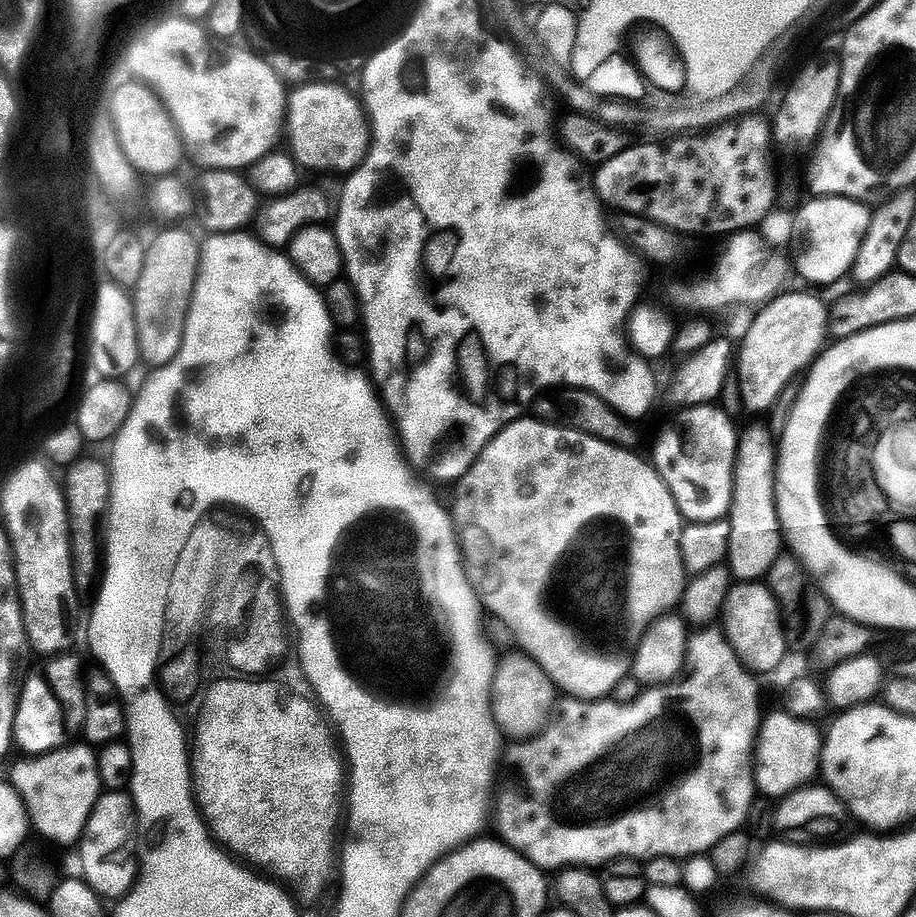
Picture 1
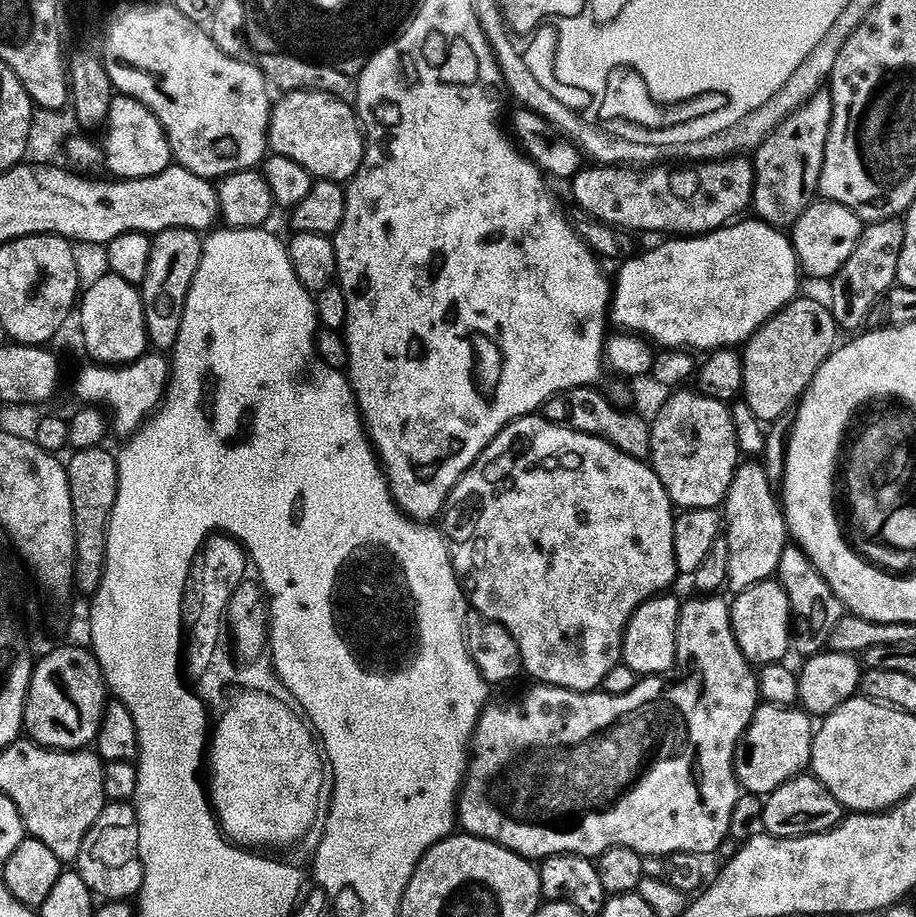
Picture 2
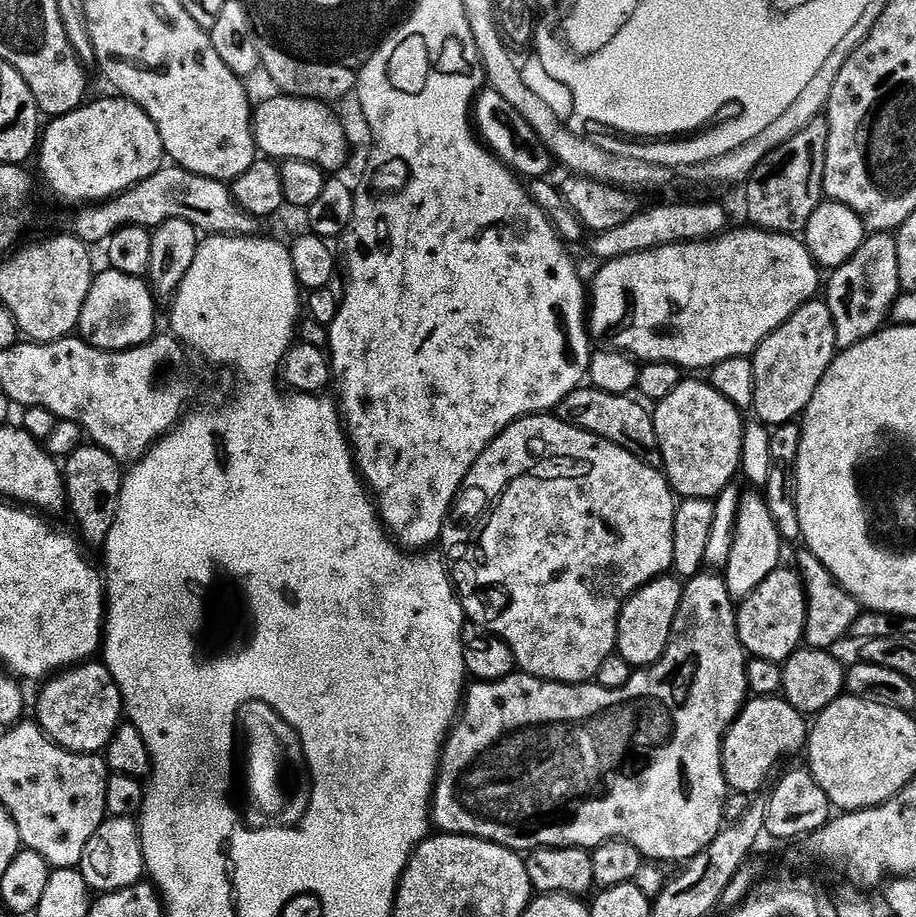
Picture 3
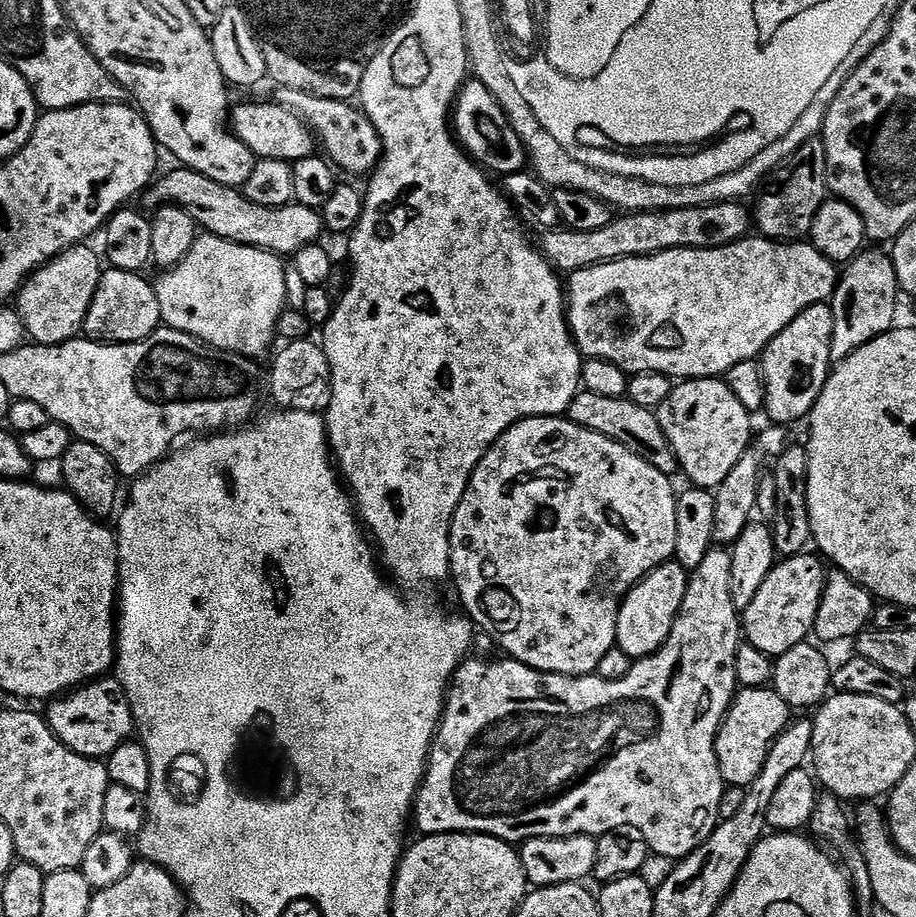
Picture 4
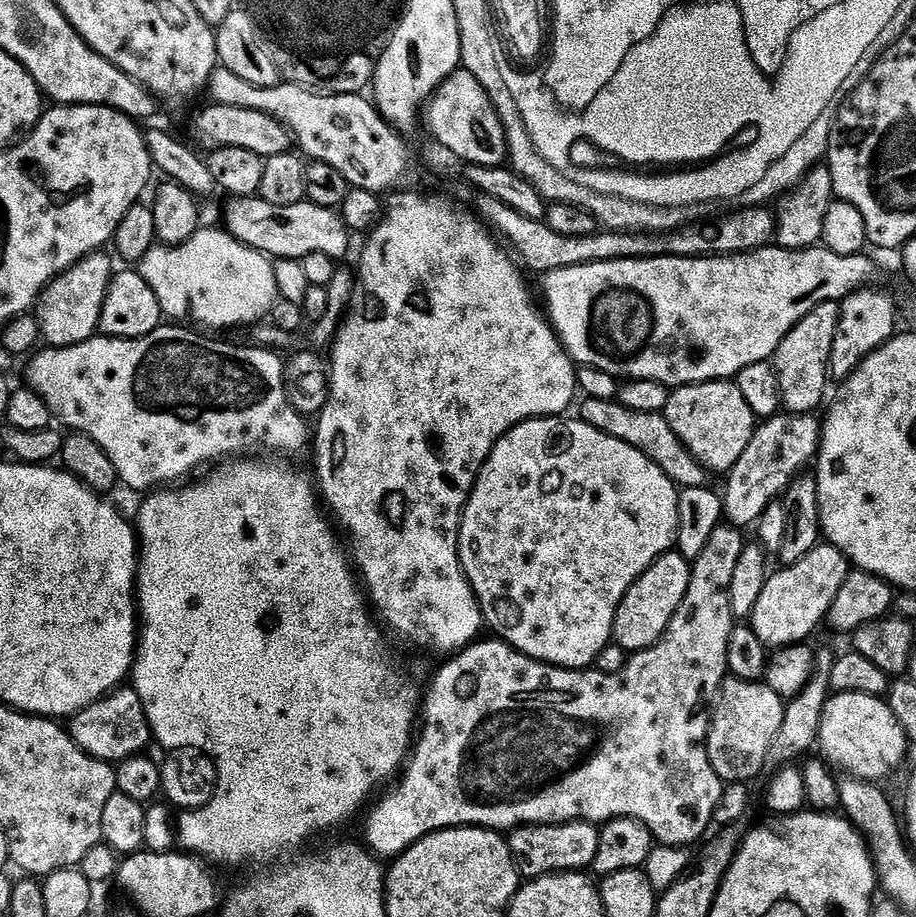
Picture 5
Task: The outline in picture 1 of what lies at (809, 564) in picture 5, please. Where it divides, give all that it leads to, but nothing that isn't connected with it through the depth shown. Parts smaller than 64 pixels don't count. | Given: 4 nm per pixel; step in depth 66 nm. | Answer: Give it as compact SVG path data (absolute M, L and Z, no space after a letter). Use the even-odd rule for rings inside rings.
M736 582L728 590L728 597L722 609L724 637L738 654L744 667L753 673L772 672L790 652L790 640L786 633L786 625L782 619L782 611L774 594L764 582Z

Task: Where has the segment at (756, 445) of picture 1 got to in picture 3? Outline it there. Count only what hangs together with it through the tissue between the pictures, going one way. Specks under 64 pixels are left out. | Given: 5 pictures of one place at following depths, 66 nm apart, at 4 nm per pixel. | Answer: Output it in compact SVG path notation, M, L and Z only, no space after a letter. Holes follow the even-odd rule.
M759 491L741 495L740 497L740 513L736 519L736 537L734 538L734 550L730 550L730 558L728 565L722 570L724 581L726 582L733 601L743 602L747 596L754 590L758 590L758 586L762 586L762 582L766 582L766 578L770 578L770 574L775 568L781 567L780 547L782 541L778 534L778 526L774 526L774 518L768 509L768 501L763 495L760 496Z

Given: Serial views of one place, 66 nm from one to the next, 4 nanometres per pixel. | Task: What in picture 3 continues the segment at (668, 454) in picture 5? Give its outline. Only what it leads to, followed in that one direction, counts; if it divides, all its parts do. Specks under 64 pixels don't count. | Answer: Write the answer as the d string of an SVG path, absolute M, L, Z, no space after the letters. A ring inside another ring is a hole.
M581 386L575 388L560 403L558 418L578 430L586 430L590 434L614 442L614 446L622 446L622 450L634 454L634 458L646 462L651 468L660 468L664 458L660 453L660 443L658 434L654 430L652 412L644 409L645 405L639 399L636 399L637 401L632 399L631 395L606 394L606 390Z

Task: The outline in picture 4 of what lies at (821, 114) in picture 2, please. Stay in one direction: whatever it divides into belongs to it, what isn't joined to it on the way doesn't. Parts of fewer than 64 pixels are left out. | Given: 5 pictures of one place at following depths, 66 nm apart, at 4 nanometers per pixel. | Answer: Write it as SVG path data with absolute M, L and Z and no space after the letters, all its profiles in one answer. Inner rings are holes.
M815 138L807 141L805 145L803 145L800 149L798 149L796 153L796 158L798 160L798 164L791 174L790 178L783 184L782 188L778 188L772 192L766 193L756 204L756 212L754 208L754 224L757 228L757 231L764 236L765 239L779 240L781 242L796 242L802 239L805 239L812 231L814 218L817 217L818 210L821 209L821 206L824 205L825 201L829 197L828 190L828 163L826 162L826 152L823 139Z

